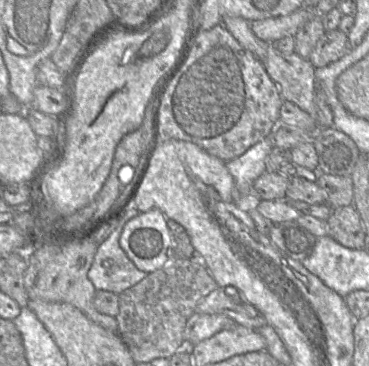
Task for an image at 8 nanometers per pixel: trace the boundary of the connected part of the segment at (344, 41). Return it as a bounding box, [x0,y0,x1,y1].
[308,28,349,68]

